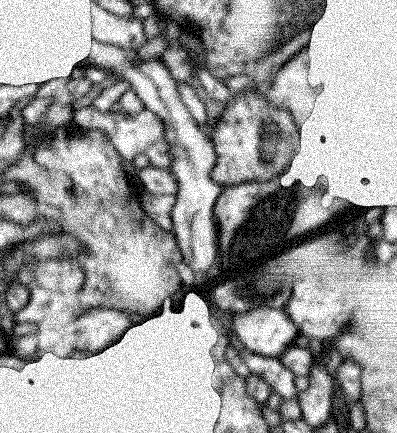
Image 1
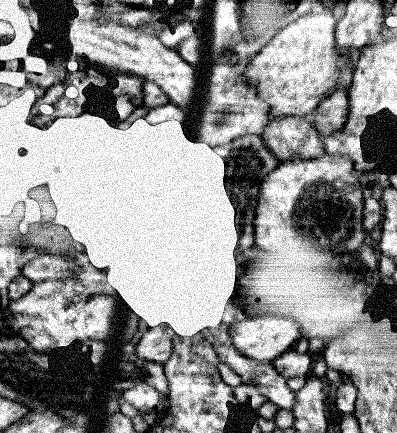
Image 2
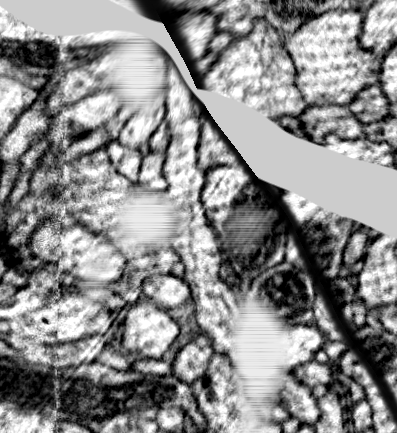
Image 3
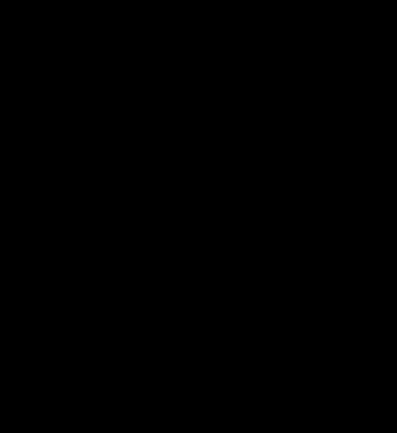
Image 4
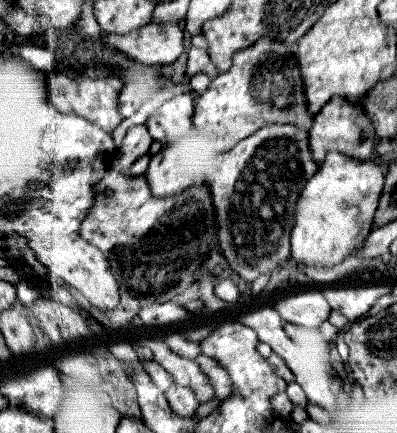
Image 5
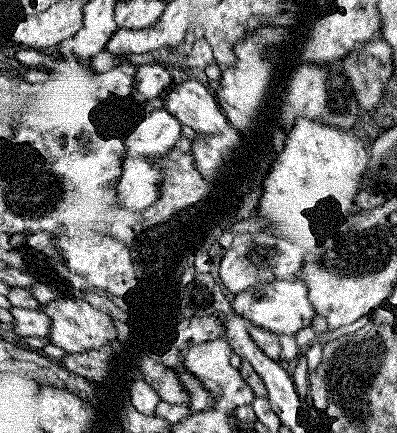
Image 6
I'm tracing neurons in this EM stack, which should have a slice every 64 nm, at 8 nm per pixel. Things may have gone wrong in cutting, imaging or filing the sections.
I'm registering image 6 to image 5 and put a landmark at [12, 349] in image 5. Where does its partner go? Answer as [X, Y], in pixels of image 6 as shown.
[29, 328]

